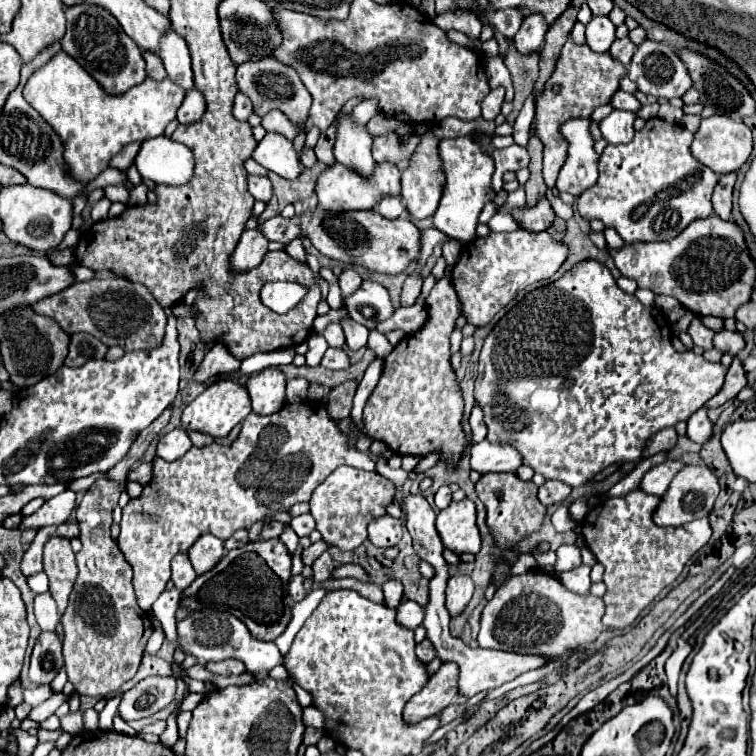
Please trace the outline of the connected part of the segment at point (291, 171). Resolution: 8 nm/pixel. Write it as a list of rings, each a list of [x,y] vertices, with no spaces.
[[[265,135],[265,139],[257,145],[253,159],[287,181],[297,179],[301,173],[299,153],[283,135]]]

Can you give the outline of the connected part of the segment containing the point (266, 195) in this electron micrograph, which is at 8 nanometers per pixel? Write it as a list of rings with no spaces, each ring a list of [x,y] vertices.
[[[249,175],[249,177],[247,177],[247,187],[249,187],[249,193],[251,193],[257,201],[267,203],[267,201],[271,199],[271,181],[269,181],[269,177]]]

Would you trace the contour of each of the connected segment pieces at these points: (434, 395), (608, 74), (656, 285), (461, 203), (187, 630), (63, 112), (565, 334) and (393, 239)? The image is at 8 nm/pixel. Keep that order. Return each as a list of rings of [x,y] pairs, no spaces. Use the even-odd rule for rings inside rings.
[[[449,277],[435,283],[425,297],[425,309],[429,317],[425,325],[419,331],[405,335],[405,339],[401,339],[401,343],[383,359],[381,379],[363,409],[363,425],[369,439],[383,441],[397,455],[425,457],[429,453],[439,453],[449,467],[457,467],[463,459],[467,437],[461,425],[465,403],[449,363],[449,335],[461,313]]]
[[[571,39],[565,43],[565,47],[563,47],[563,51],[561,51],[561,57],[559,57],[559,61],[557,61],[555,73],[553,73],[553,77],[549,79],[543,95],[537,99],[537,135],[541,137],[541,141],[543,141],[543,145],[545,145],[545,151],[543,151],[543,179],[545,179],[545,185],[547,185],[547,187],[555,187],[555,179],[557,179],[557,175],[559,175],[559,169],[561,169],[561,165],[563,165],[565,159],[567,159],[567,147],[569,147],[569,143],[567,143],[565,137],[561,137],[559,127],[561,127],[565,121],[573,119],[573,117],[591,117],[591,113],[593,113],[595,107],[609,103],[611,97],[615,95],[615,91],[619,89],[619,79],[621,79],[621,75],[625,75],[625,73],[627,73],[627,69],[621,67],[621,63],[613,63],[613,59],[609,59],[609,53],[597,55],[597,53],[589,51],[587,45],[575,45]],[[553,85],[559,85],[559,87],[561,87],[559,93],[553,93]]]
[[[709,215],[707,219],[693,221],[685,227],[677,237],[669,241],[655,241],[655,243],[625,243],[621,249],[609,249],[607,253],[613,257],[615,267],[621,275],[635,279],[637,287],[651,289],[653,293],[671,295],[675,297],[685,309],[695,315],[715,315],[715,317],[733,317],[735,309],[751,299],[751,291],[755,285],[755,263],[749,257],[745,239],[741,229],[733,221],[717,219],[717,215]]]
[[[471,137],[443,139],[439,143],[439,155],[443,161],[443,173],[447,183],[443,189],[443,197],[439,201],[439,209],[433,215],[433,225],[447,237],[457,239],[465,245],[475,237],[479,211],[487,201],[493,201],[495,193],[491,193],[489,185],[491,185],[491,175],[495,171],[495,165],[491,157],[481,153],[481,147]]]
[[[197,611],[197,613],[187,615],[185,619],[181,619],[177,623],[177,641],[179,641],[179,647],[183,647],[187,653],[191,653],[186,656],[183,665],[186,662],[193,666],[196,663],[195,657],[199,659],[201,665],[205,665],[209,661],[221,661],[221,659],[239,659],[245,663],[247,671],[257,673],[257,679],[265,679],[267,671],[273,669],[275,665],[285,667],[283,655],[279,653],[279,649],[273,641],[255,639],[249,633],[249,629],[245,627],[245,623],[227,611],[213,611],[207,615]]]
[[[65,51],[55,53],[43,67],[35,69],[23,87],[23,95],[31,107],[61,135],[65,143],[65,161],[73,177],[81,181],[93,181],[125,145],[163,135],[165,127],[175,119],[185,93],[187,91],[169,77],[163,81],[147,77],[129,93],[107,95]]]
[[[583,261],[575,269],[565,273],[561,279],[557,279],[555,283],[527,293],[523,297],[523,301],[519,301],[511,311],[507,311],[497,321],[493,331],[485,337],[483,349],[479,353],[479,377],[475,381],[475,399],[485,411],[487,439],[491,443],[505,443],[505,445],[511,445],[517,451],[521,451],[523,463],[529,465],[533,471],[541,473],[545,479],[557,479],[557,481],[567,483],[569,487],[581,487],[589,479],[593,479],[599,471],[603,471],[605,467],[609,467],[609,465],[613,465],[613,463],[617,463],[621,459],[641,461],[641,453],[643,453],[643,447],[645,447],[647,439],[653,433],[657,433],[657,431],[661,431],[665,427],[673,427],[679,421],[687,421],[697,409],[703,407],[705,401],[709,401],[713,395],[717,395],[721,391],[721,387],[725,383],[725,375],[727,375],[727,367],[723,367],[721,363],[705,361],[703,355],[695,355],[695,353],[693,355],[677,353],[673,349],[673,345],[671,345],[671,325],[669,325],[667,317],[659,309],[645,307],[635,295],[629,295],[629,293],[621,291],[617,287],[613,275],[607,273],[601,263]],[[537,389],[553,389],[553,391],[557,391],[559,393],[559,405],[555,409],[545,409],[545,413],[541,413],[543,409],[529,405],[531,395]]]
[[[315,209],[291,219],[277,215],[265,223],[265,231],[265,237],[269,241],[281,241],[285,245],[293,239],[305,237],[329,259],[349,265],[361,265],[369,271],[385,275],[399,275],[413,259],[419,257],[419,229],[407,217],[391,221],[373,209],[345,213],[325,213],[321,209]]]

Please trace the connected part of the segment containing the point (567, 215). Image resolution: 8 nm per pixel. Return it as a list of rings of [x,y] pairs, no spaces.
[[[552,188],[547,189],[546,198],[550,203],[553,203],[553,209],[555,209],[557,217],[561,217],[561,219],[565,219],[565,221],[569,221],[569,219],[573,217],[573,207],[567,205],[567,203],[563,203],[559,197],[553,197]]]

